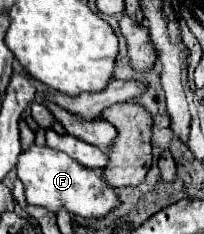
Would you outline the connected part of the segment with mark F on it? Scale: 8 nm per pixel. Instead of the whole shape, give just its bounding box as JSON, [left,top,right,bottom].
[18,146,118,218]

